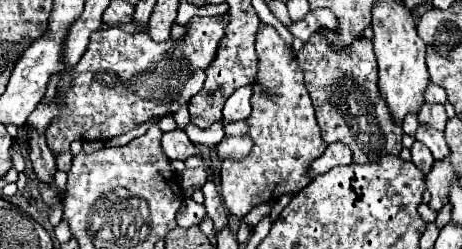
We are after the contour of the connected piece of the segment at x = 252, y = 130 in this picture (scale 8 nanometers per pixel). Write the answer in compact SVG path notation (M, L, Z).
M261 24L255 48L259 56L259 74L251 96L253 112L247 118L247 134L253 138L255 146L247 158L239 162L225 160L221 166L221 196L227 210L237 218L245 216L257 204L277 200L287 192L297 194L305 188L309 184L309 162L327 148L321 140L315 110L303 84L303 74L295 62L295 54L269 24Z

